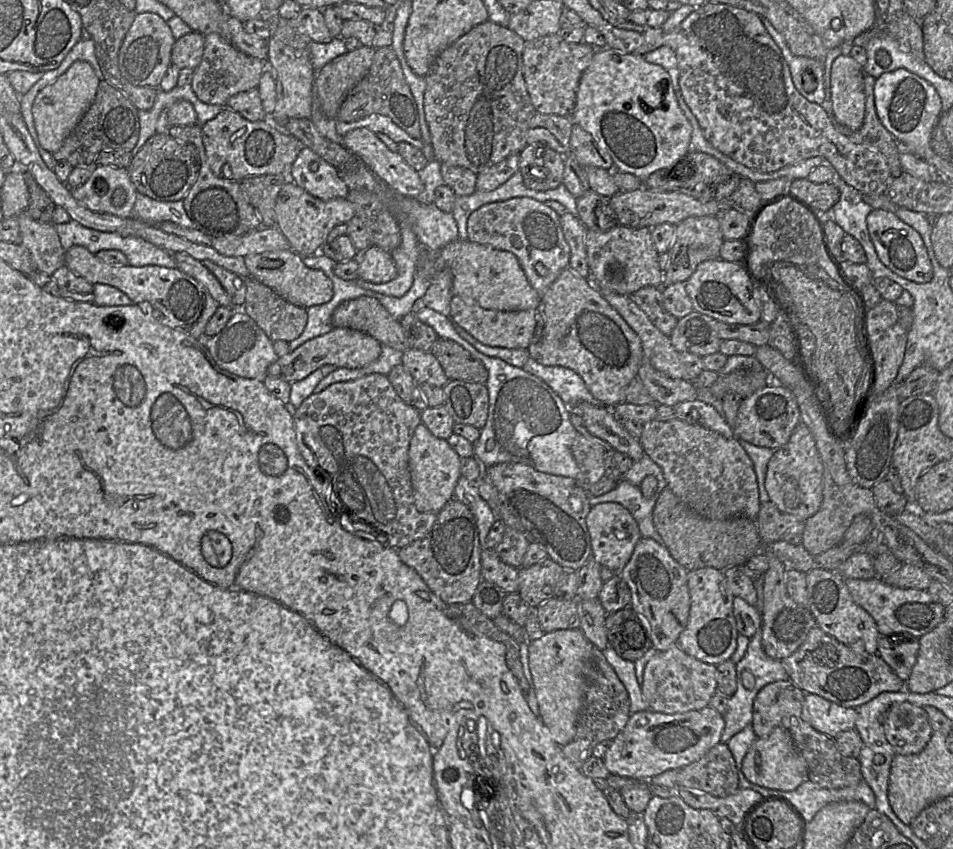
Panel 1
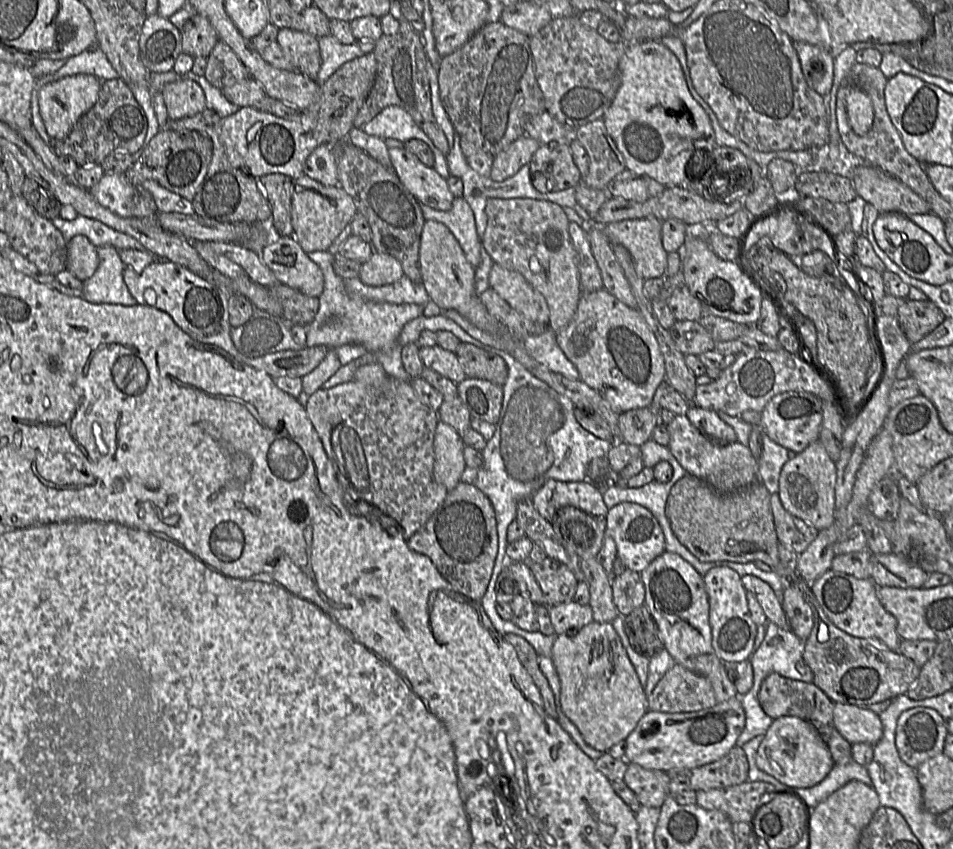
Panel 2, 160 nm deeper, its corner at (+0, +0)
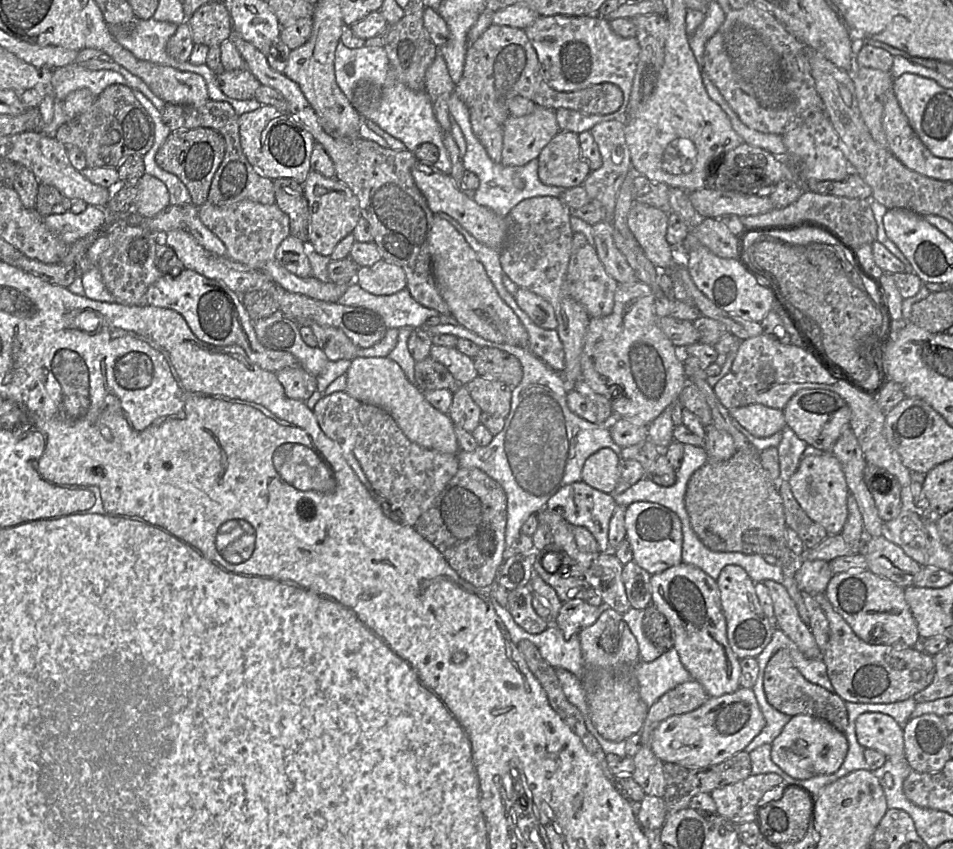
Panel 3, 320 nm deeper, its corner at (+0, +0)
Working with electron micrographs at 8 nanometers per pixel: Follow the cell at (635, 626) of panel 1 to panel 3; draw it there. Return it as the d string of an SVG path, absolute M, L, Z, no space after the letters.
M650 604L644 609L642 628L646 638L663 653L673 648L669 622L654 605Z

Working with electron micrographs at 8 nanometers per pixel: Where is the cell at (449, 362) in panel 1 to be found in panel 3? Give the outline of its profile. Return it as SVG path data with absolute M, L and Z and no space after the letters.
M480 347L473 363L479 377L502 382L511 388L515 388L523 378L520 361L497 348Z

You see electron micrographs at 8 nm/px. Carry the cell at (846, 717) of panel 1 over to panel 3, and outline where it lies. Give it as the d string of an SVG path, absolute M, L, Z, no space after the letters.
M879 712L862 713L856 719L858 743L881 752L887 758L904 758L904 730L891 716Z

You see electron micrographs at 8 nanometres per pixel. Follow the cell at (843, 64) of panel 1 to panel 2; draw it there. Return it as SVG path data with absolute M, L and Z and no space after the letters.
M846 84L845 106L852 130L858 135L867 134L874 120L874 109L868 94L856 86Z

